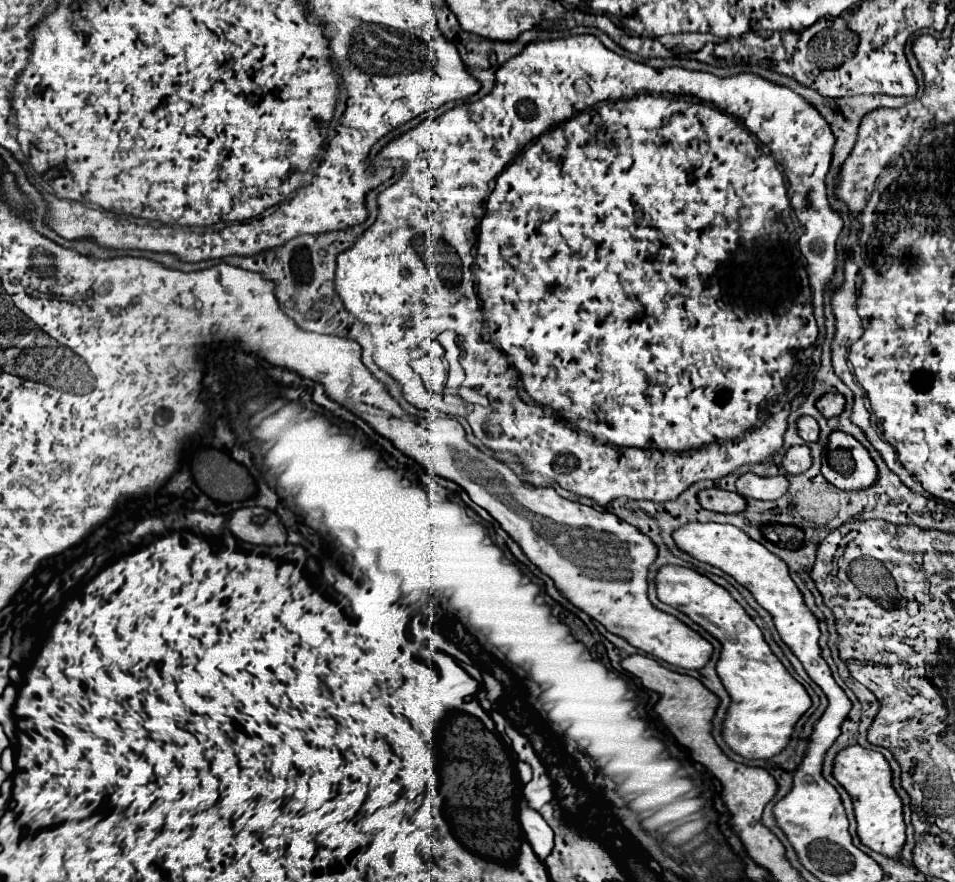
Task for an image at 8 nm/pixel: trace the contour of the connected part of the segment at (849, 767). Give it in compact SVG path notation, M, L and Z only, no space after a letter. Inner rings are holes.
M859 744L841 750L833 760L835 780L849 792L853 800L857 834L861 842L889 858L897 858L905 844L905 824L903 824L903 804L891 784L891 768L887 760L875 752L861 748Z

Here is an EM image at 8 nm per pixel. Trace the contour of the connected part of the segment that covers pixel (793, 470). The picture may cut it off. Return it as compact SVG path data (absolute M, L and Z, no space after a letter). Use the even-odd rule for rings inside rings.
M791 446L783 456L783 468L787 474L801 474L811 466L811 452L807 446Z

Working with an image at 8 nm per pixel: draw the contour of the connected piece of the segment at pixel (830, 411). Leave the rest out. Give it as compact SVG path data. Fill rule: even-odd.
M829 392L829 394L823 394L817 402L815 402L815 408L825 414L825 418L835 418L843 412L843 406L845 406L845 398L841 394L835 394L835 392Z

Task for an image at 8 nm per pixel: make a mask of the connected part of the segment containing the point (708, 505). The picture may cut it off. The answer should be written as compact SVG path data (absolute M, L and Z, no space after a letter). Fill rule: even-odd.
M707 488L707 490L701 490L697 494L699 498L699 504L705 508L705 510L711 510L711 512L723 512L723 514L737 514L737 512L743 512L745 510L745 498L735 494L735 492L727 492L727 490L721 490L721 488Z

